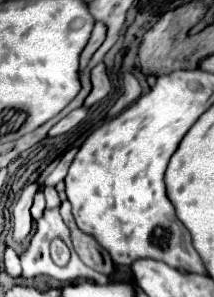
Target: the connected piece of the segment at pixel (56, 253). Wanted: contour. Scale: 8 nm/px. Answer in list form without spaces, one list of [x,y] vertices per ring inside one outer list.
[[[55,238],[55,240],[51,242],[51,258],[53,258],[55,264],[65,266],[65,264],[69,262],[69,254],[71,254],[71,252],[69,252],[67,244],[61,242],[61,238]]]

